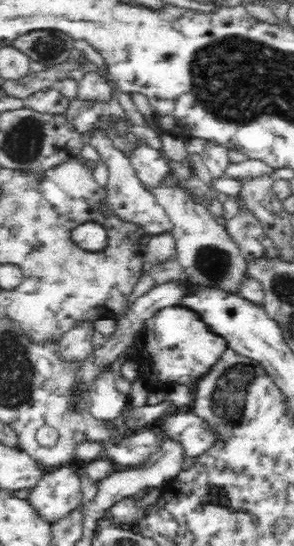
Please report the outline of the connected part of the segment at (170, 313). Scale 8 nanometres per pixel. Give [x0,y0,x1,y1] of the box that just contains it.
[140,306,228,388]

